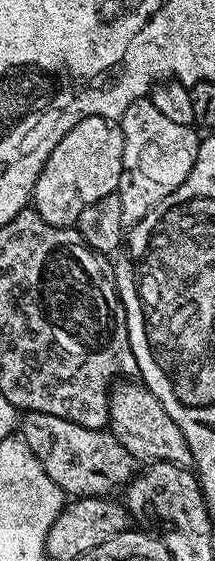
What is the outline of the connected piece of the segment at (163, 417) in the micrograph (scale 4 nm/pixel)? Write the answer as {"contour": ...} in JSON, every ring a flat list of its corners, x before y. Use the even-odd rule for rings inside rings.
{"contour":[[122,380,109,390,108,432,113,433,115,439,119,439,119,443,123,443,123,447,127,447,129,454,138,462,170,461,176,465,192,466,193,456,187,447,187,439,183,439,183,431,179,431,175,419,163,411,163,403,155,399,150,389,134,381]]}

